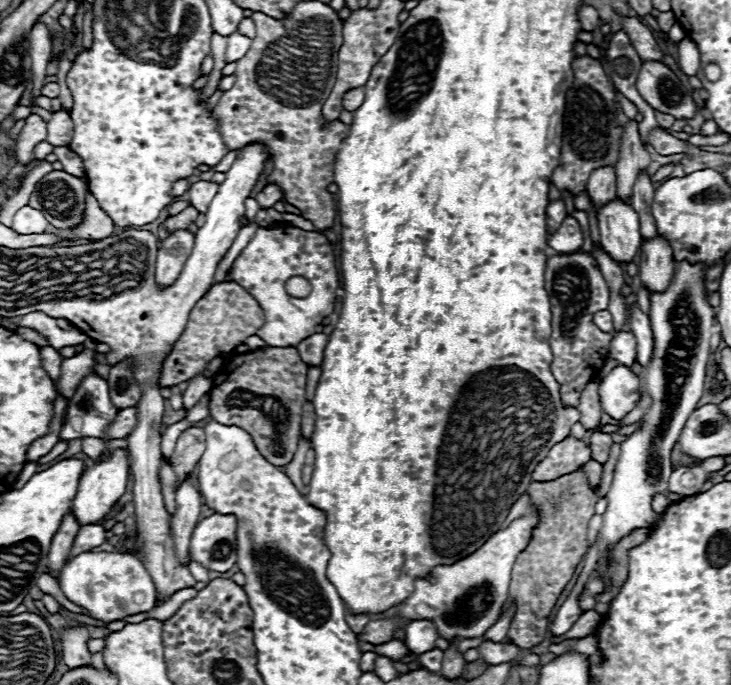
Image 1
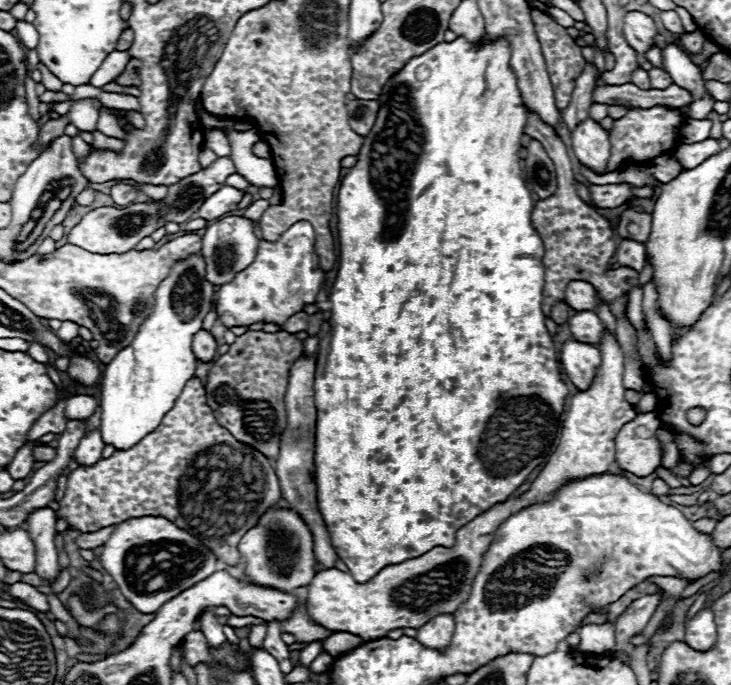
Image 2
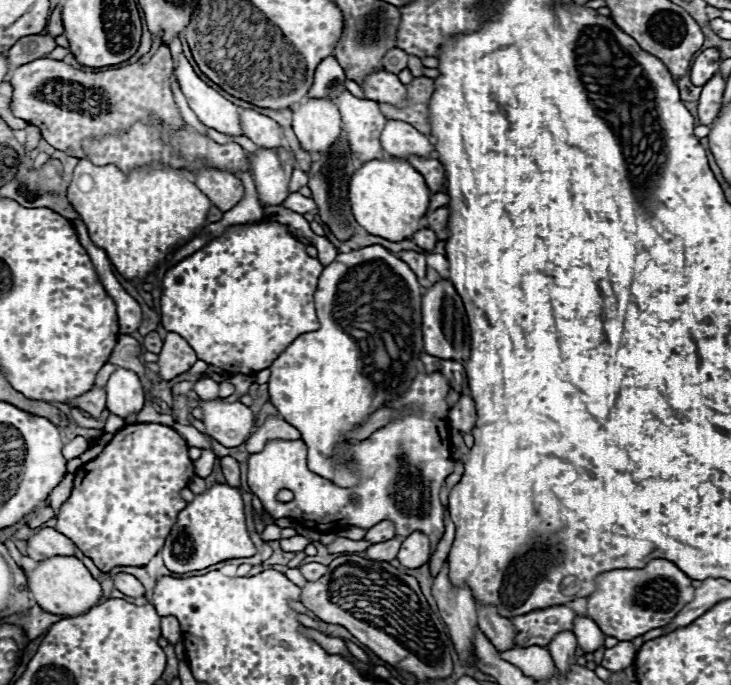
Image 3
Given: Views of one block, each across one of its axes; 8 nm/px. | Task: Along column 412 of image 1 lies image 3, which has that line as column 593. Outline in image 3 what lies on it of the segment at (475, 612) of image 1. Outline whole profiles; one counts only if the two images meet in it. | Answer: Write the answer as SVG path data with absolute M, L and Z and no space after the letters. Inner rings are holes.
M654 558L644 568L608 570L596 576L596 588L588 596L588 616L606 636L620 642L666 626L694 596L692 580L670 560Z

